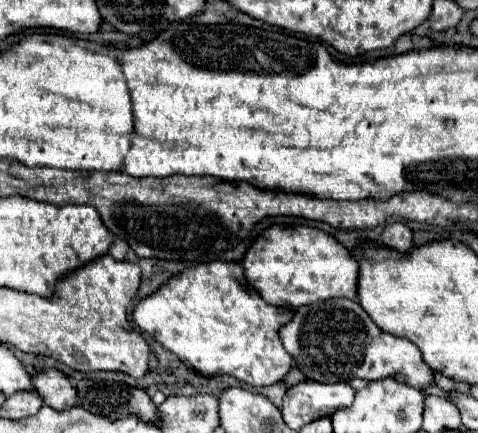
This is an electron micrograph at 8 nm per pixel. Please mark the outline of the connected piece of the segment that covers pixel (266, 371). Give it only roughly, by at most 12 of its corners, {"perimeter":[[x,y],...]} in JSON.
{"perimeter":[[223,260],[181,270],[133,310],[203,376],[255,388],[293,366],[293,310]]}

